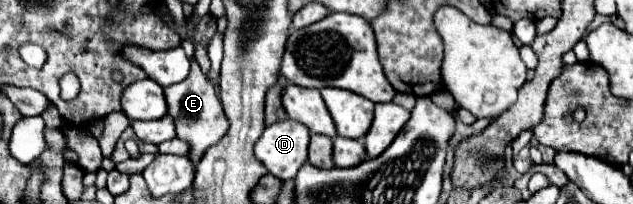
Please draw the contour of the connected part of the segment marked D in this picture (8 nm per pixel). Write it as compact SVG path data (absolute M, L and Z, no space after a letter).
M285 119L269 125L255 143L255 157L277 179L287 181L297 175L303 163L307 163L309 129L293 119Z

